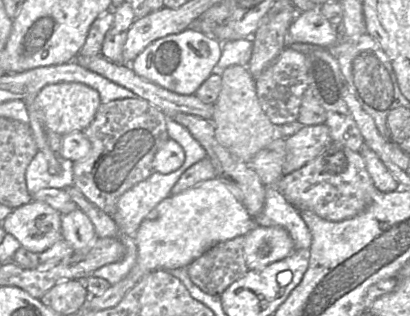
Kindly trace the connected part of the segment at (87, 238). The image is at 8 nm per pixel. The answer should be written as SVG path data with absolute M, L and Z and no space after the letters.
M79 208L62 215L61 231L62 238L71 245L74 251L91 246L97 238L93 223Z

